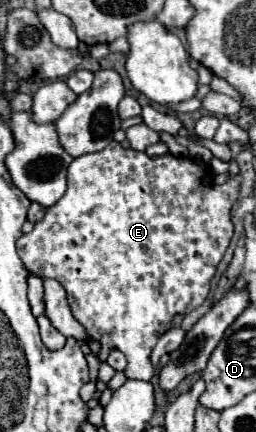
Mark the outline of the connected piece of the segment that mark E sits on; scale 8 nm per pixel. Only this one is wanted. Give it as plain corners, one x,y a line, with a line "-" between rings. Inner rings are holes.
111,140
103,150
95,152
95,154
83,154
79,158
75,158
69,164
67,170
67,192
65,196
51,208
47,208
43,220
39,220
35,224
35,228
29,234
23,234
17,240
17,252
25,264
25,268
31,274
37,274
41,278
53,278
57,280
65,289
69,308
75,316
75,320
87,330
87,336
95,342
101,344
101,350
97,354
99,362
105,362
111,350
121,350
127,358
127,366
125,375
128,379
143,380
150,382
153,378
153,366
151,366
150,354
155,346
155,342
159,340
161,334
165,334
173,324
171,320
177,314
189,314
191,310
195,310
197,306
201,306
205,302
205,298
209,296
211,290
211,280
215,276
217,264
221,262
231,238
233,238
233,222
231,222
231,208
237,202
239,196
239,178
231,176
225,184
213,184
215,174
211,172
211,168
207,168
203,162
193,160
193,158
177,158
173,154
165,154
165,156
147,156
145,152
137,152
137,150
125,150
121,148
119,142

